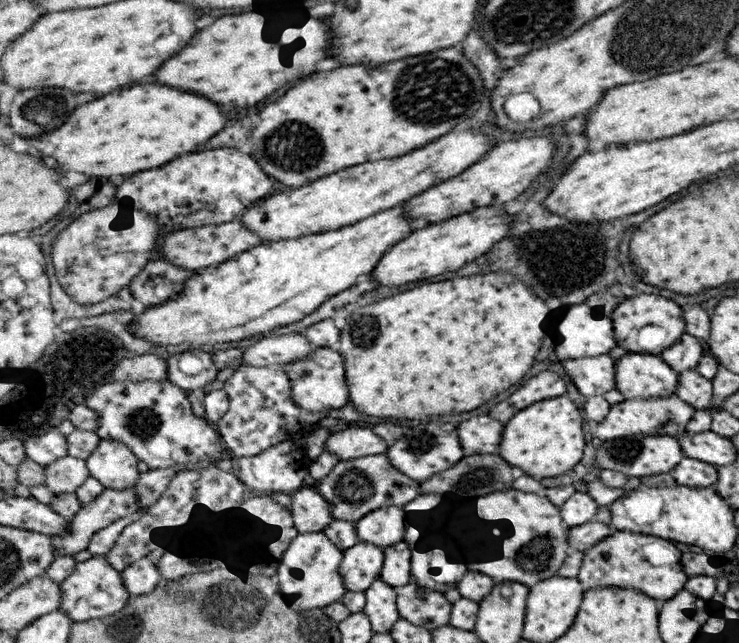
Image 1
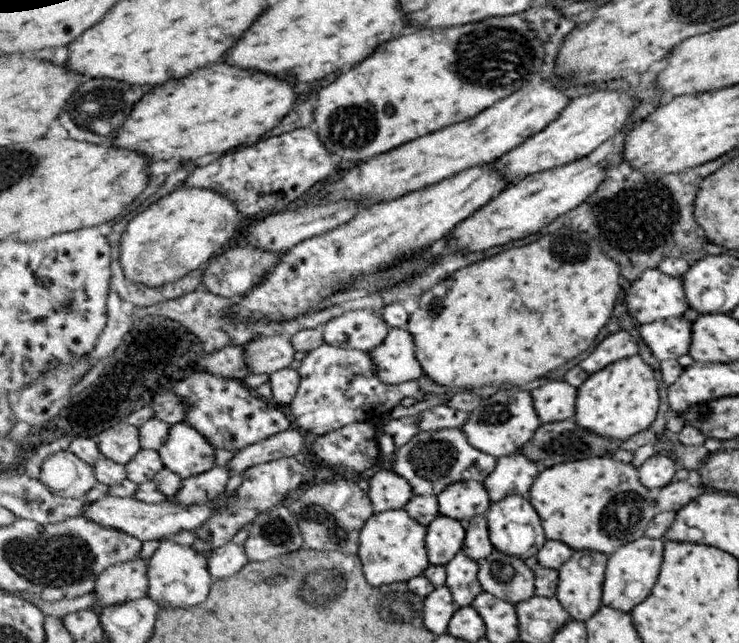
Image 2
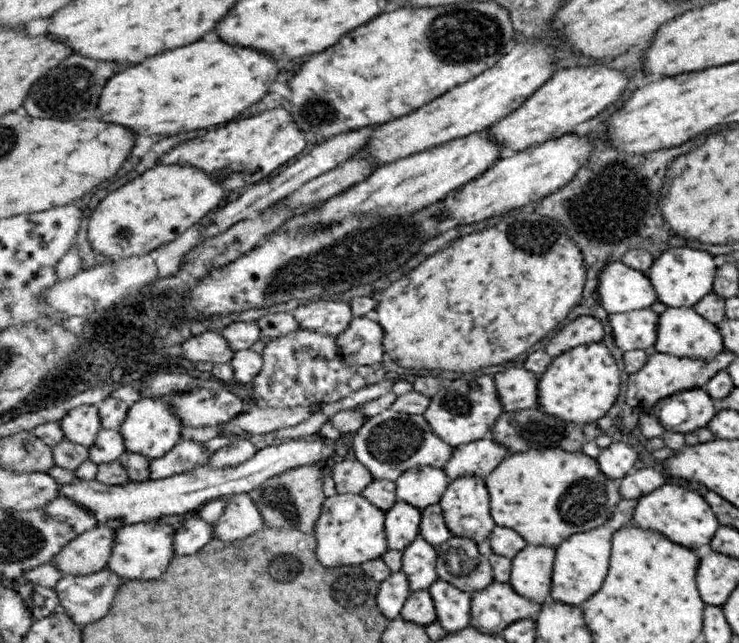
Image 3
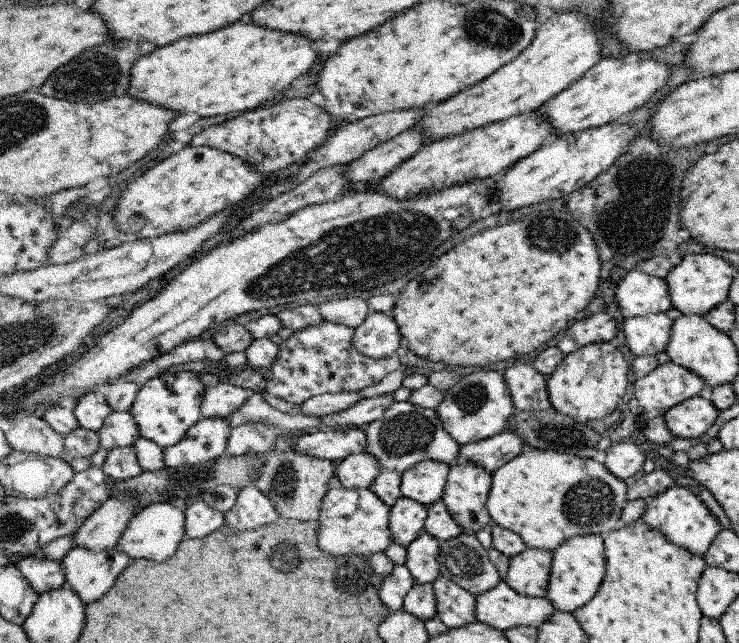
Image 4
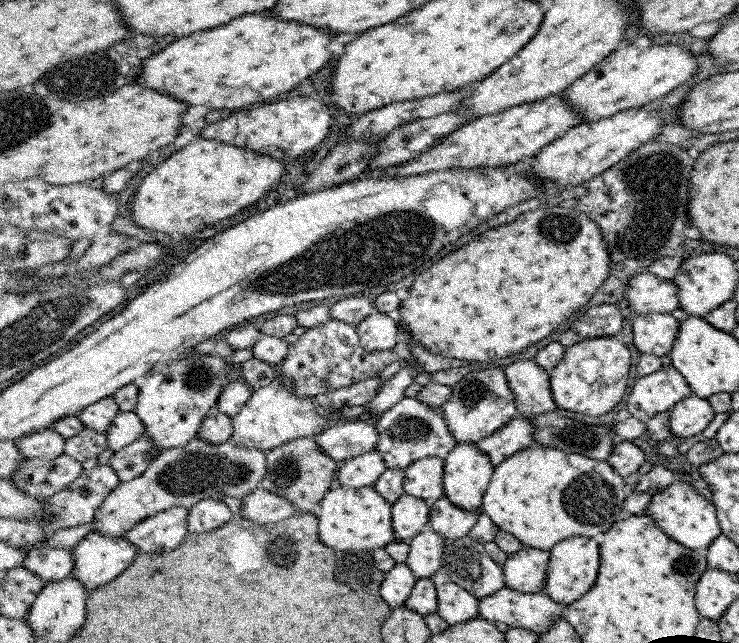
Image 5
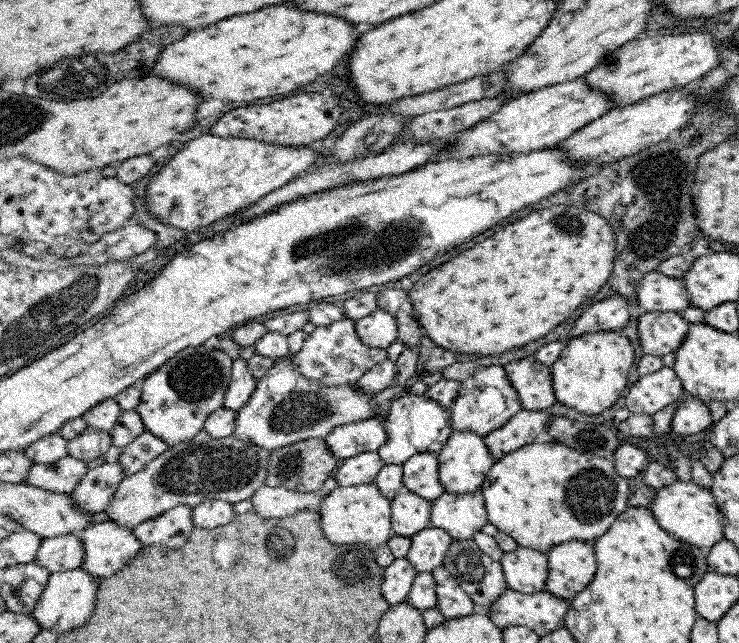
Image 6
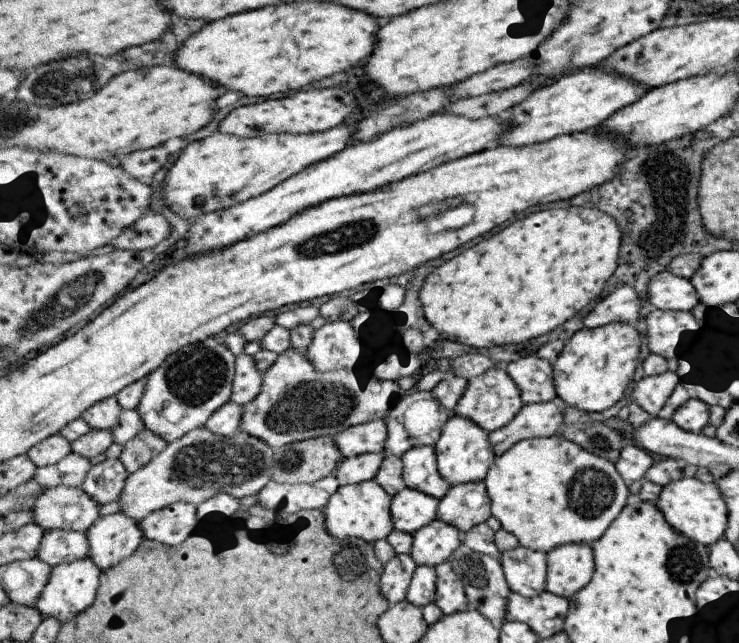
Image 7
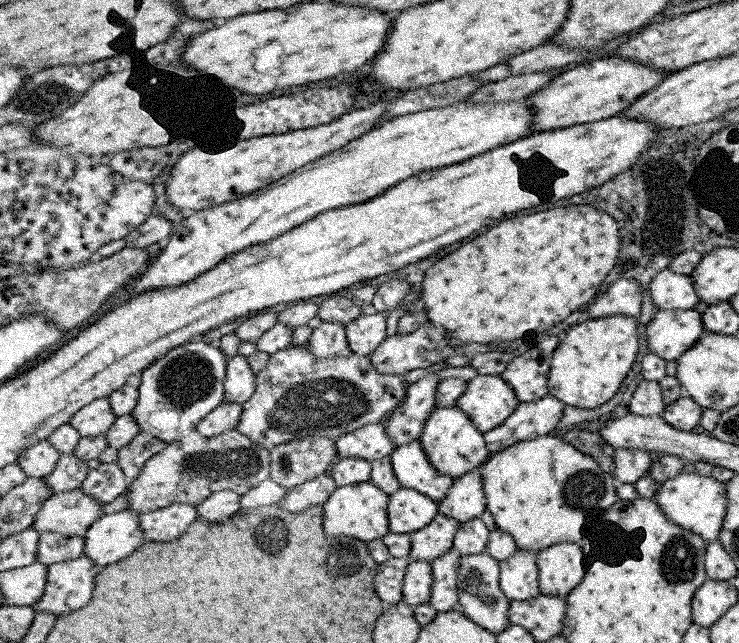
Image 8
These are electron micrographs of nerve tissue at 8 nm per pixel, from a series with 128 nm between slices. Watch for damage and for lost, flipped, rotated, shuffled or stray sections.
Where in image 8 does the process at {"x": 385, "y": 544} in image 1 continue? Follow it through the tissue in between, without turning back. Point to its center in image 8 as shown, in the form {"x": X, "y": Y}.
{"x": 415, "y": 471}

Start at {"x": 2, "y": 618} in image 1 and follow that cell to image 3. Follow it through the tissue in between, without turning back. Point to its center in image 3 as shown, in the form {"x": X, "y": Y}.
{"x": 89, "y": 554}

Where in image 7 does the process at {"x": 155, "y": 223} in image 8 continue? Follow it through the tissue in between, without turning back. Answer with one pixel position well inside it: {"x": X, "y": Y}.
{"x": 151, "y": 231}

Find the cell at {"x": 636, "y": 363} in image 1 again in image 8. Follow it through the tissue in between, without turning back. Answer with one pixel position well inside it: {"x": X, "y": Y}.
{"x": 718, "y": 372}

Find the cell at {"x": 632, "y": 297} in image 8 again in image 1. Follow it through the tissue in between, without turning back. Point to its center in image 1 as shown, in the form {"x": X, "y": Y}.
{"x": 547, "y": 386}

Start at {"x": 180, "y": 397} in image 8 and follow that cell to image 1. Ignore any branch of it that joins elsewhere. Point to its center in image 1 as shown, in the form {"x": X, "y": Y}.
{"x": 115, "y": 465}

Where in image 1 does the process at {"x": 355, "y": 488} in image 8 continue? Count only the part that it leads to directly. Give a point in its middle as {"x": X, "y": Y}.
{"x": 310, "y": 574}

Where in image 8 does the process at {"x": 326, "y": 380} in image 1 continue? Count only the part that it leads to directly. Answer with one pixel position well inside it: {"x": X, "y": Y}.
{"x": 367, "y": 333}

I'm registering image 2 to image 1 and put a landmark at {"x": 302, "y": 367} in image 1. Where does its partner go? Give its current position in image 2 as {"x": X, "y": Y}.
{"x": 368, "y": 348}

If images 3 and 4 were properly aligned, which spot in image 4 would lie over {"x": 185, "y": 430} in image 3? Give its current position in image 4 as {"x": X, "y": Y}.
{"x": 191, "y": 419}

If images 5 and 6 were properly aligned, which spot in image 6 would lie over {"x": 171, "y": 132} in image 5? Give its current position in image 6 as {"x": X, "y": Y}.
{"x": 171, "y": 132}

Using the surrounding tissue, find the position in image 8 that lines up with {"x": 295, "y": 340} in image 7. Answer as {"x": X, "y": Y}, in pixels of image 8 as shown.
{"x": 285, "y": 345}

